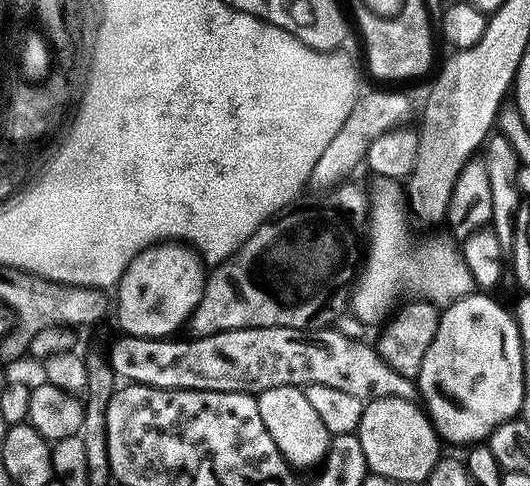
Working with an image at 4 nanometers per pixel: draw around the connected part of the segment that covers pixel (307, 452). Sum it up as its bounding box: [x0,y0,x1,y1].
[256,386,330,470]

